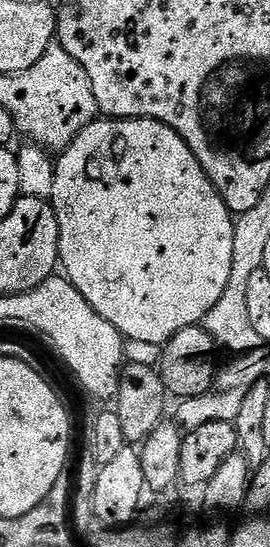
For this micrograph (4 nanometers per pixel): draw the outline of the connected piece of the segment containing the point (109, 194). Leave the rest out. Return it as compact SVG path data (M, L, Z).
M96 118L54 161L55 177L53 192L49 203L57 214L59 227L59 262L62 271L77 290L81 290L81 298L112 324L128 341L136 340L139 344L156 344L162 346L173 339L181 330L202 325L203 319L217 306L221 294L225 294L225 286L229 286L229 274L233 274L233 234L235 220L233 214L225 206L219 192L211 185L205 170L201 170L201 162L189 150L187 143L169 126L156 120L113 120Z

